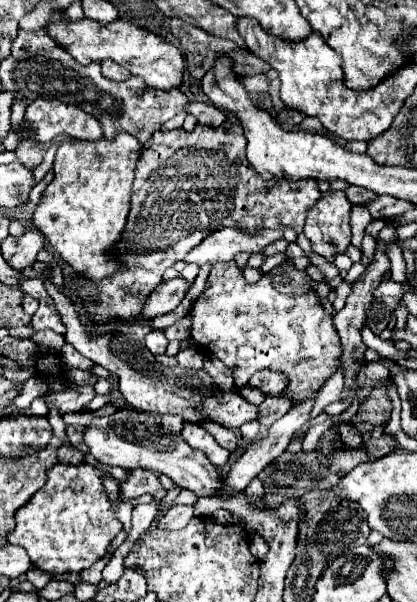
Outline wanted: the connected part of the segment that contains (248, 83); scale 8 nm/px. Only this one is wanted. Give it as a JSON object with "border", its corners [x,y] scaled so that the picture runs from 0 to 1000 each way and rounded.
{"border":[[[590,126],[580,130],[580,140],[590,153],[638,153],[643,150],[643,130],[638,126]]]}

